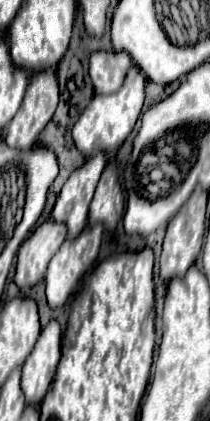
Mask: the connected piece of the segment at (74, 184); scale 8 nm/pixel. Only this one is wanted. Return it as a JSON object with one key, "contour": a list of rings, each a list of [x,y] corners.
{"contour":[[[94,156],[94,160],[88,160],[82,168],[74,170],[56,200],[52,220],[66,224],[70,240],[76,238],[88,224],[88,206],[106,164],[108,156]]]}

